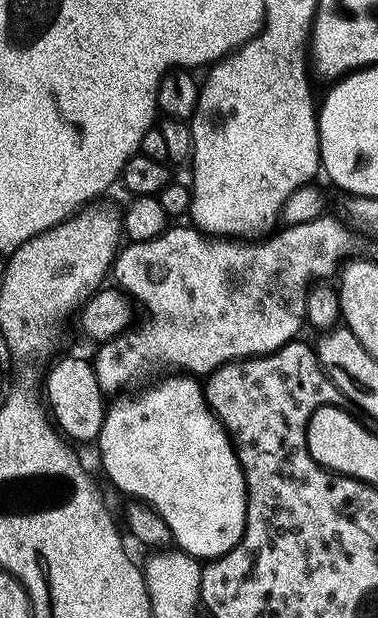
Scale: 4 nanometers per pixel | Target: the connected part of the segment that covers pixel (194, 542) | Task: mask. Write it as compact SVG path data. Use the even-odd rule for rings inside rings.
M165 375L156 383L142 388L134 397L121 395L117 401L108 406L105 410L105 422L101 428L101 434L96 439L95 448L101 452L101 465L105 468L105 473L109 476L109 481L121 493L126 493L129 499L136 499L138 502L145 502L152 506L167 523L173 536L173 545L180 549L182 553L188 553L190 557L198 559L212 559L222 557L227 551L231 551L241 541L241 536L245 530L245 472L241 470L241 464L237 458L237 450L233 447L233 442L229 432L221 426L221 421L209 409L208 402L205 401L205 390L202 382L193 375Z

